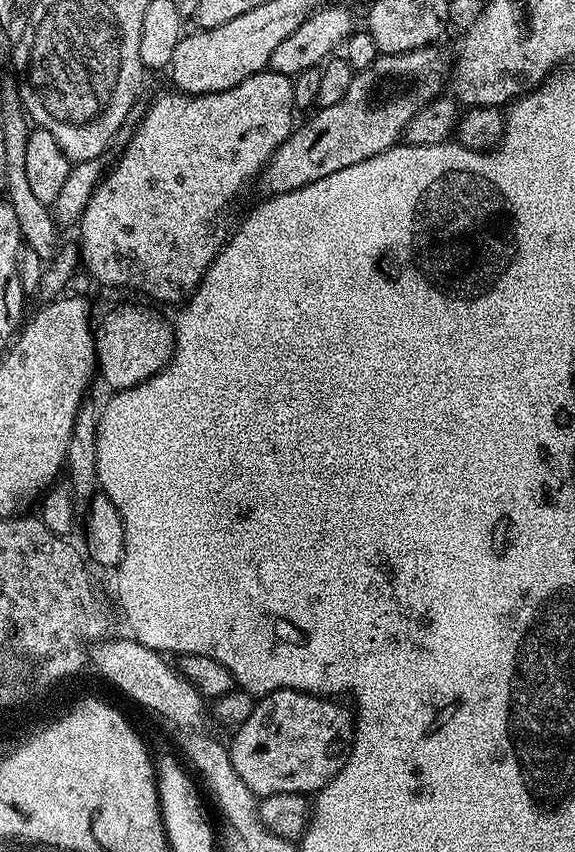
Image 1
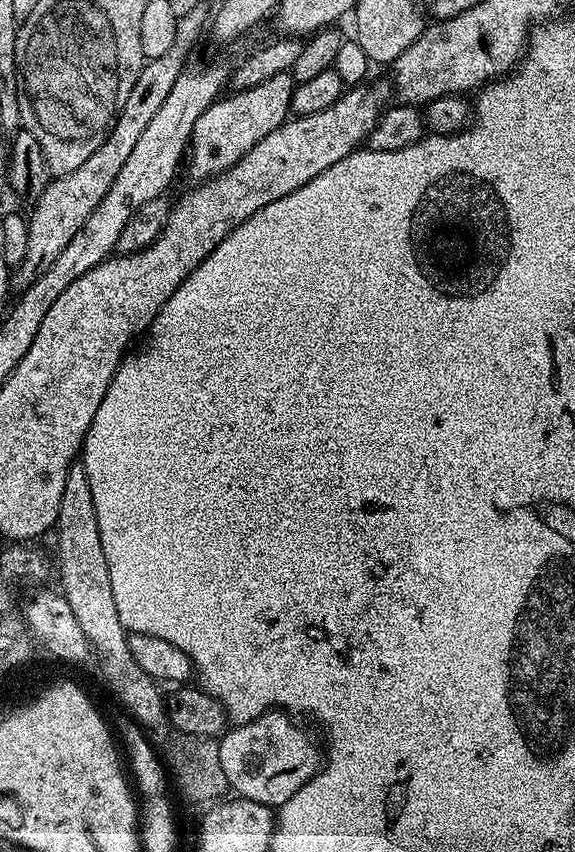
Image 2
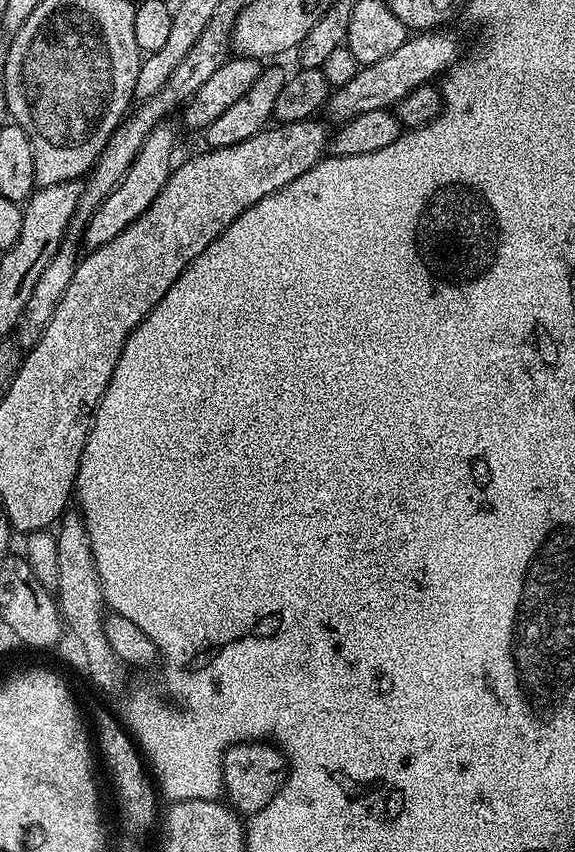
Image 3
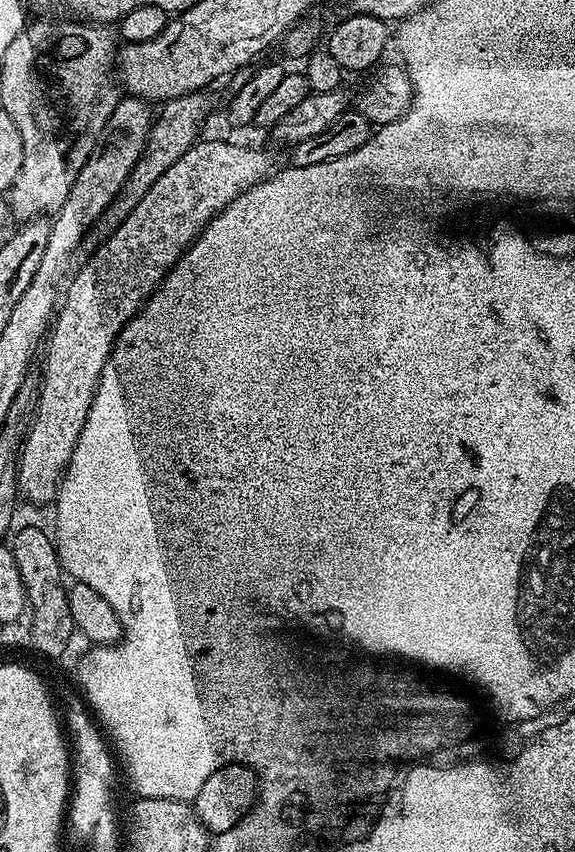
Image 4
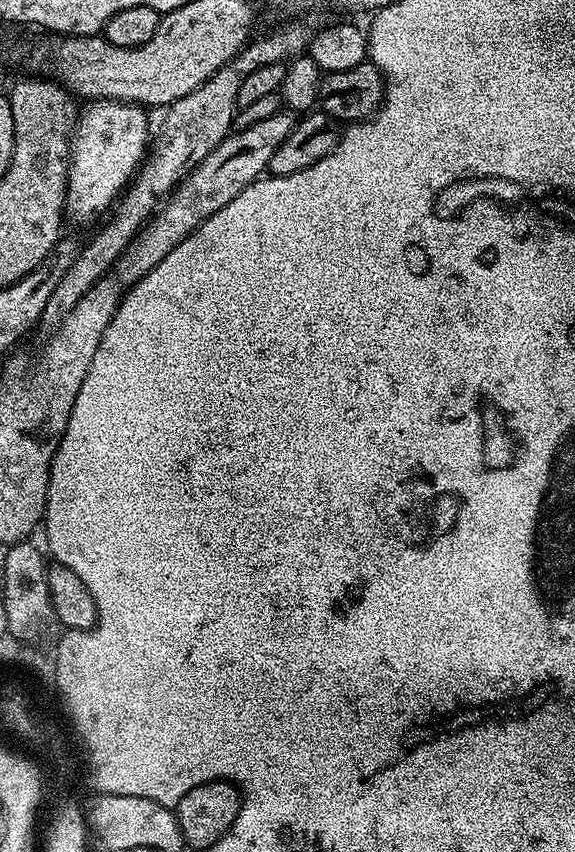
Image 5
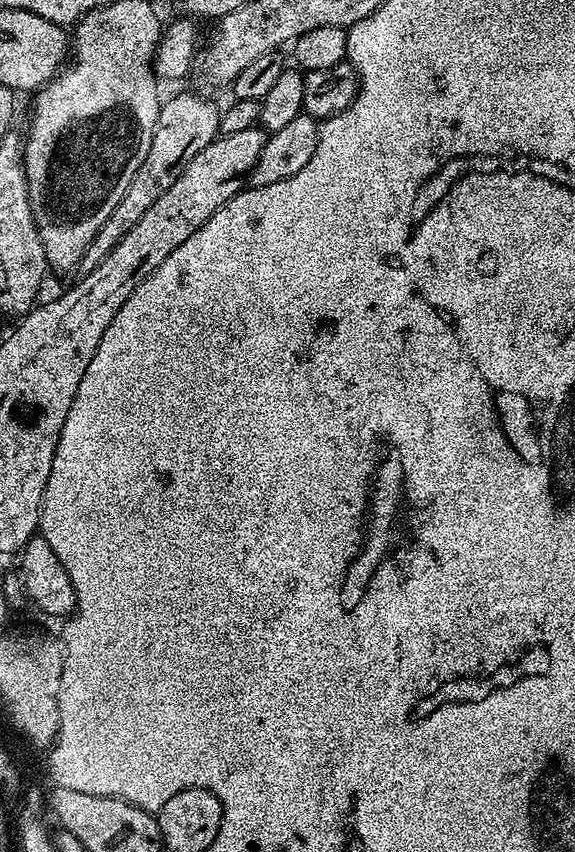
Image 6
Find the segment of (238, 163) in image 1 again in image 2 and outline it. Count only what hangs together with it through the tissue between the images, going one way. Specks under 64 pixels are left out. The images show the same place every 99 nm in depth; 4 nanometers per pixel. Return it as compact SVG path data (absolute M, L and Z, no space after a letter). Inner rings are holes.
M291 72L274 74L274 78L266 78L266 82L258 82L258 86L254 86L250 90L225 95L208 107L198 118L192 131L190 155L186 160L186 172L188 168L189 174L193 176L191 179L199 182L207 180L210 176L217 176L219 172L224 172L230 166L234 166L234 162L241 160L255 144L262 142L262 138L266 138L266 134L270 134L270 130L278 130L278 126L282 126L292 112L293 87Z

